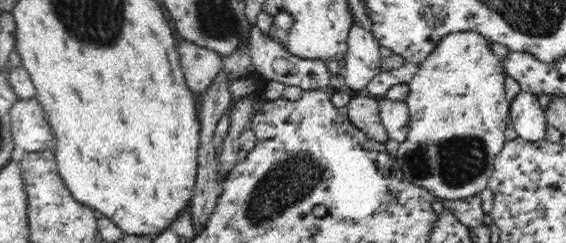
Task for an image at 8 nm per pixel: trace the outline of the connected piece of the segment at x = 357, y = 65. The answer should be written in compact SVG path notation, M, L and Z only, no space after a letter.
M354 21L347 35L347 47L341 69L345 85L355 91L365 89L369 81L381 72L379 42L361 23Z

